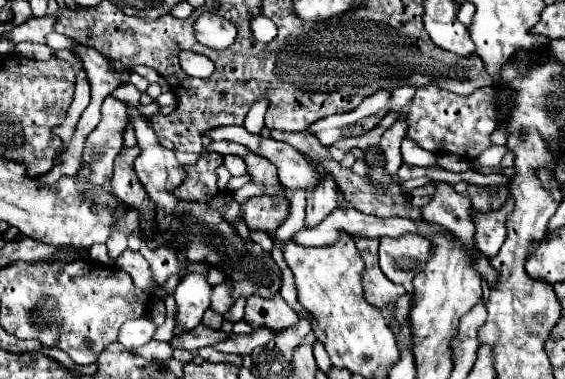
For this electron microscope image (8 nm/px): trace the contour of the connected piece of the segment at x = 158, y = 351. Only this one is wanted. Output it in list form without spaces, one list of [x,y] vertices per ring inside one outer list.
[[[152,340],[142,347],[133,349],[132,352],[148,360],[164,362],[172,357],[173,348],[171,348],[169,342]]]

